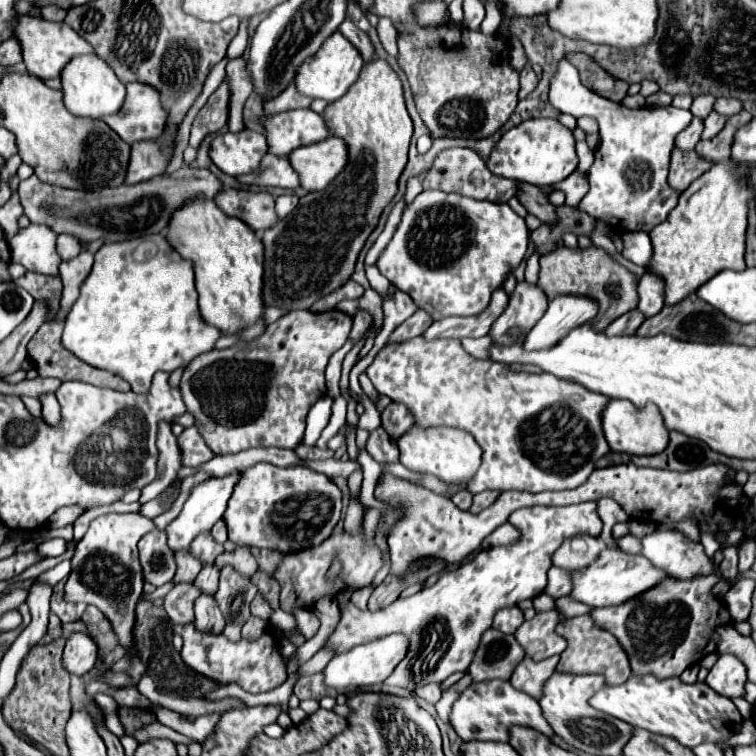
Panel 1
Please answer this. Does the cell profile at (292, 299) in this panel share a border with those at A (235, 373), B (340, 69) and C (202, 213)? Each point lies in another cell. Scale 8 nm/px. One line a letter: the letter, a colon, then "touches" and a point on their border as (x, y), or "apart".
A: touches (297, 309)
B: touches (349, 87)
C: touches (263, 272)

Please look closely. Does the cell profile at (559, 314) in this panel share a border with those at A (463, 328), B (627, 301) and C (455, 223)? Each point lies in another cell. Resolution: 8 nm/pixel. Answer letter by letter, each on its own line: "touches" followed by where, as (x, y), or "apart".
A: apart
B: touches (579, 295)
C: apart

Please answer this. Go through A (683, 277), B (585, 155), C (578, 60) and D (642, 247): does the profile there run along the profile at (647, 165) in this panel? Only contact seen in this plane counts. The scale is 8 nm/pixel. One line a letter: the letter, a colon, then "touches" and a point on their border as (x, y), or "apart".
A: touches (667, 215)
B: touches (592, 162)
C: touches (588, 87)
D: touches (636, 230)

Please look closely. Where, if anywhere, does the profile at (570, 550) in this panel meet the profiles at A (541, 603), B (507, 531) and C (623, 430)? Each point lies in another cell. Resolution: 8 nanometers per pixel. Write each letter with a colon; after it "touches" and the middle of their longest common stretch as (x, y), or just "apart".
A: apart
B: apart
C: apart

